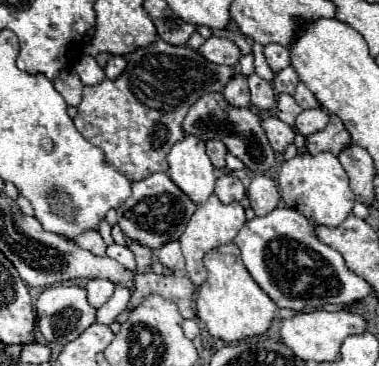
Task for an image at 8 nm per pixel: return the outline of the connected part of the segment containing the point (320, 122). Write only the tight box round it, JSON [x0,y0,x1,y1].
[296,109,330,137]

